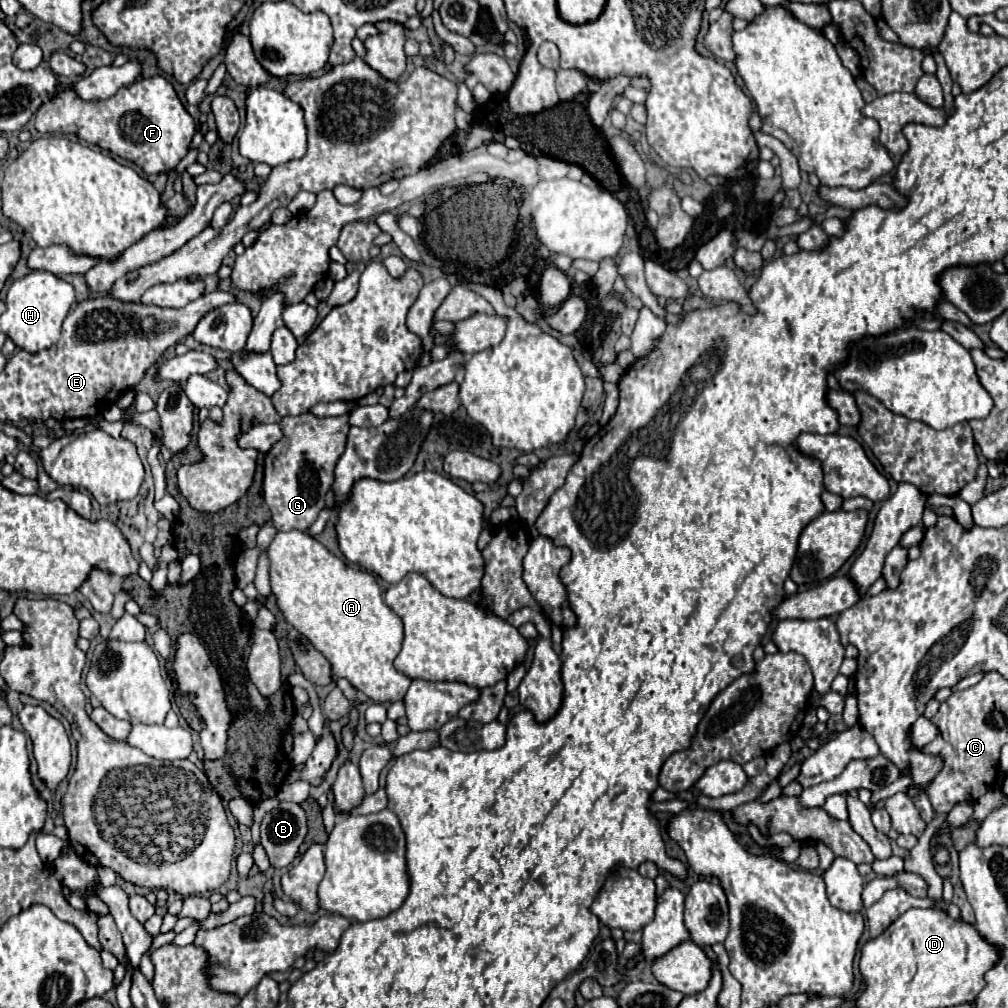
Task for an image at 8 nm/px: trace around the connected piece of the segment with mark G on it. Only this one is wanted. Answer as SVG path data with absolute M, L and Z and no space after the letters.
M312 413L298 417L284 417L284 437L272 445L264 459L264 499L272 511L276 529L284 525L284 531L306 531L324 509L324 497L334 481L334 465L344 453L348 435L348 417L324 417L318 419Z

